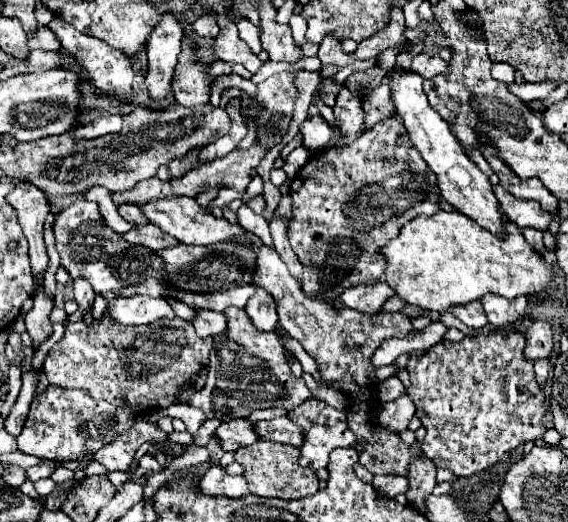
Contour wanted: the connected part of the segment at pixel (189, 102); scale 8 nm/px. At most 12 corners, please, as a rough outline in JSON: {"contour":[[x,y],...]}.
{"contour":[[191,40],[173,76],[175,100],[187,108],[209,102],[211,78],[193,64]]}

